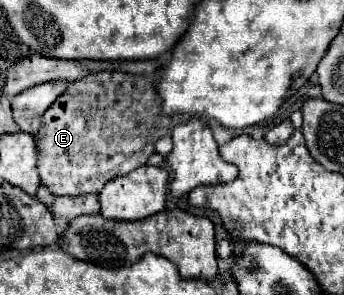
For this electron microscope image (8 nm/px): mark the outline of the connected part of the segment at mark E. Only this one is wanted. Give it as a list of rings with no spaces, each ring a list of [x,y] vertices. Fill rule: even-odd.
[[[122,71],[88,73],[88,77],[68,83],[68,89],[40,117],[40,129],[34,137],[42,185],[48,187],[48,191],[56,197],[100,193],[100,189],[110,179],[126,175],[138,165],[144,165],[154,153],[154,143],[158,141],[158,137],[164,137],[170,131],[170,123],[172,119],[160,111],[160,99],[156,97],[152,79]]]

